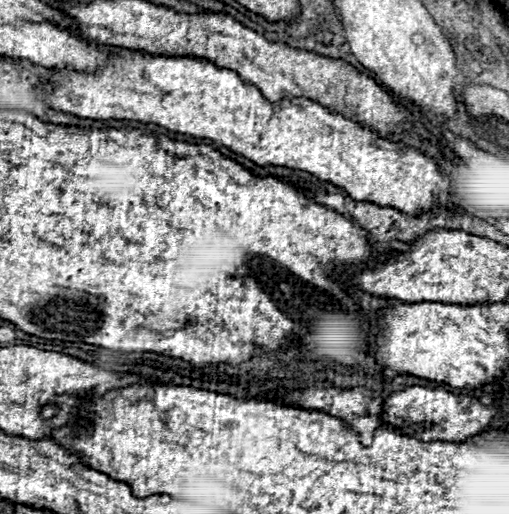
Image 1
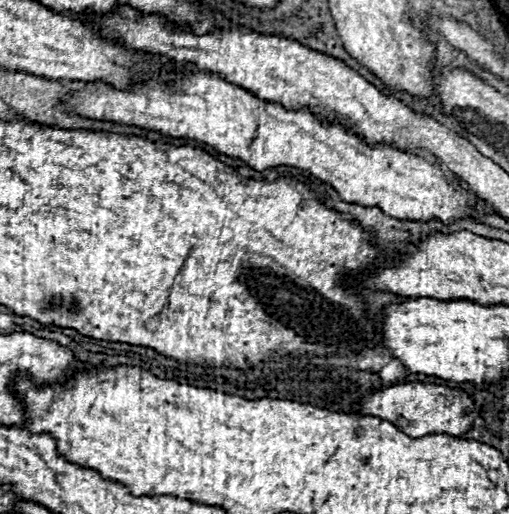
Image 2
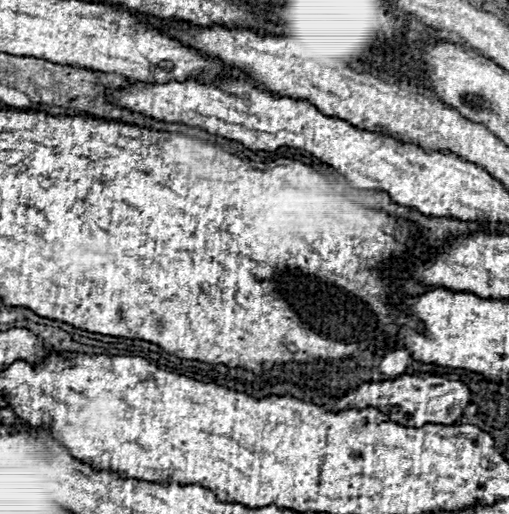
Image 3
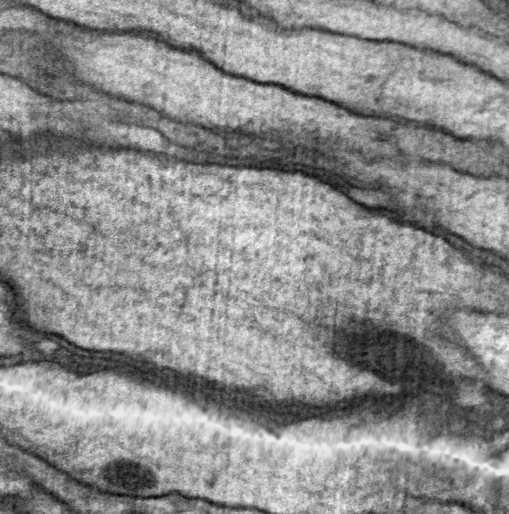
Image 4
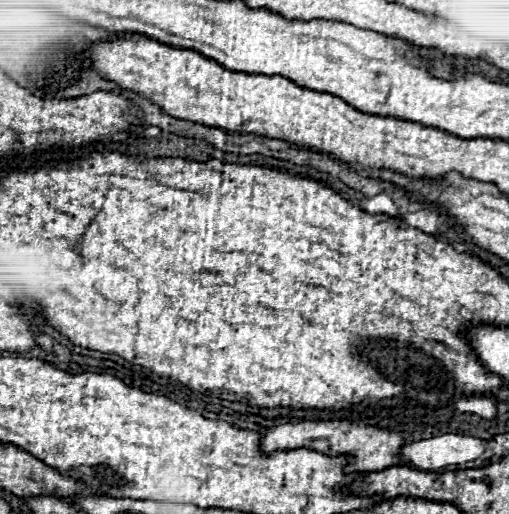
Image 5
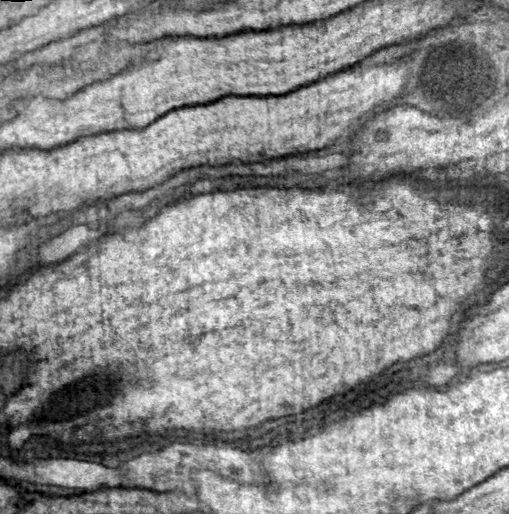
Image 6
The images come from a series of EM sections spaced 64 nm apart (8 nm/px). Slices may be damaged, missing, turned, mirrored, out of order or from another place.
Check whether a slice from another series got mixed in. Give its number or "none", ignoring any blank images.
none

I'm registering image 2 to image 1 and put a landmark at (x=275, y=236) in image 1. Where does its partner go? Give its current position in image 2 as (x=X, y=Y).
(x=266, y=236)

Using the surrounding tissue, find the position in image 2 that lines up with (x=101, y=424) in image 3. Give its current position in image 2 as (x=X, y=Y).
(x=102, y=436)

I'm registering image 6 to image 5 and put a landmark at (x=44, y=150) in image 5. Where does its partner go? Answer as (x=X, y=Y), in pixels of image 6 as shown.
(x=462, y=168)

